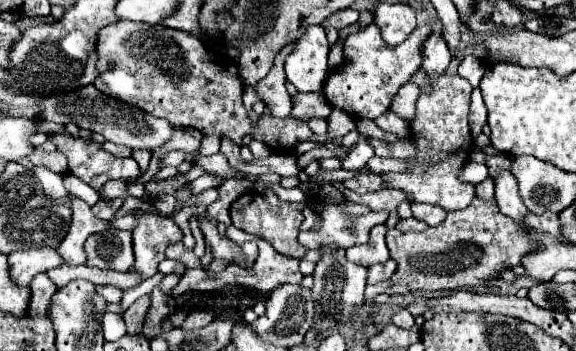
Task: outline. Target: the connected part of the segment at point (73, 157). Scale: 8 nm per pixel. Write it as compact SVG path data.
M49 134L57 148L69 158L69 172L101 192L101 186L111 178L139 178L139 166L133 158L119 158L101 148L97 142L73 138L69 134Z

